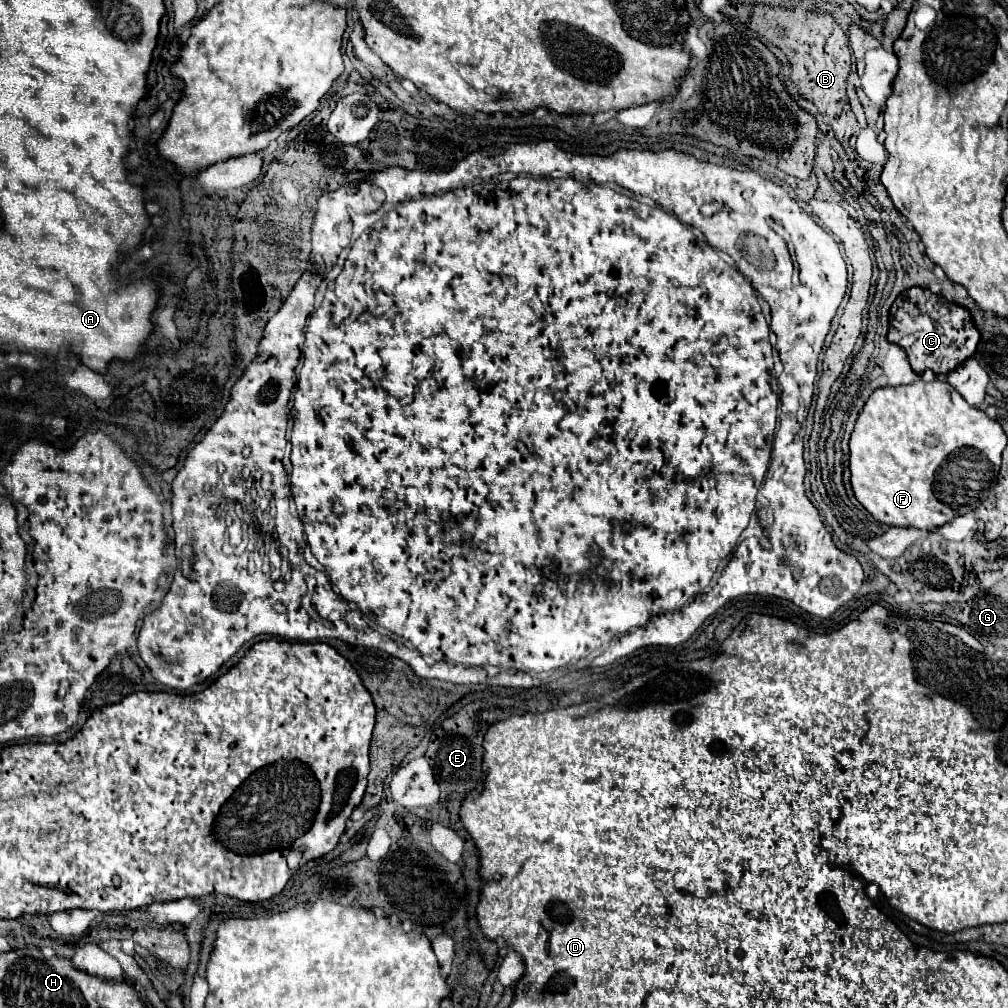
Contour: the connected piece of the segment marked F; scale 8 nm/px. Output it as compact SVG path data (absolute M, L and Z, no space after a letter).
M916 381L910 385L900 385L900 387L884 387L884 389L876 389L872 397L868 397L862 413L858 415L856 421L856 429L852 433L850 439L850 471L852 471L852 489L856 499L866 507L866 511L880 523L884 525L900 525L900 527L916 527L922 531L932 531L942 527L944 523L952 521L958 515L964 515L968 511L974 511L986 497L988 493L994 489L994 485L998 483L998 471L1000 471L1000 457L1002 451L1006 447L1006 433L1000 427L998 421L990 419L984 411L970 407L964 397L954 391L946 381L932 381L932 383L924 383L924 381Z

